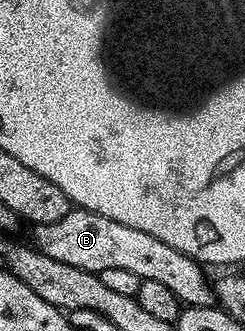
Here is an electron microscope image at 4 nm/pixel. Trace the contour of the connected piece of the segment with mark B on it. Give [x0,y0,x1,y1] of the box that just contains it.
[31,209,214,307]

